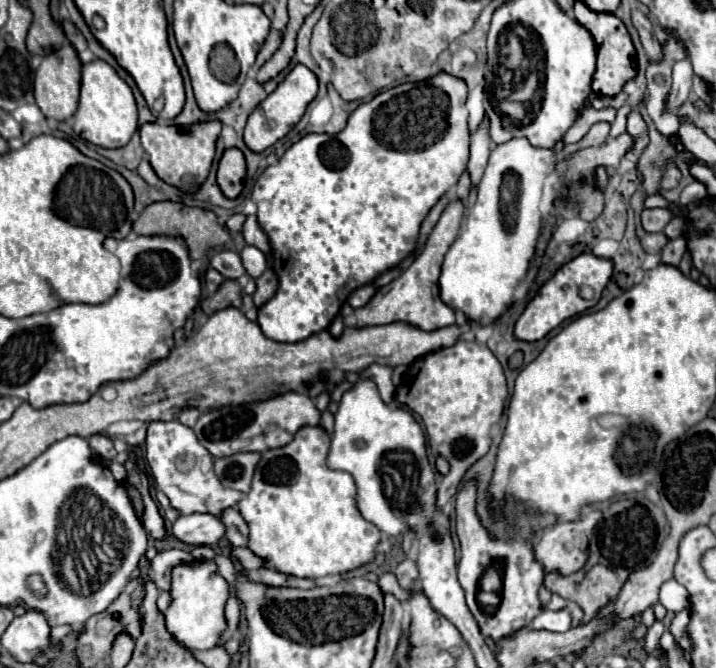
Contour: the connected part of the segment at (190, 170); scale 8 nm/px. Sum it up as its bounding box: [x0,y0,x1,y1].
[139,120,221,192]

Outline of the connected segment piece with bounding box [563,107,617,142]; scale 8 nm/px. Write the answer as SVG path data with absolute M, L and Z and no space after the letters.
M608 107L601 110L595 110L595 108L585 108L583 112L581 112L581 116L575 120L575 124L567 130L567 134L565 134L565 142L579 142L587 132L589 132L589 128L595 124L595 122L606 121L608 123L612 123L615 120L617 111Z

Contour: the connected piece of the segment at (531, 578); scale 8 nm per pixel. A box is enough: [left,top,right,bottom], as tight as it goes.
[457,480,545,640]

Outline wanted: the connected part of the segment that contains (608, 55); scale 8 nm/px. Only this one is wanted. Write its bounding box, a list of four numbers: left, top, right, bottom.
[575,2,637,96]

